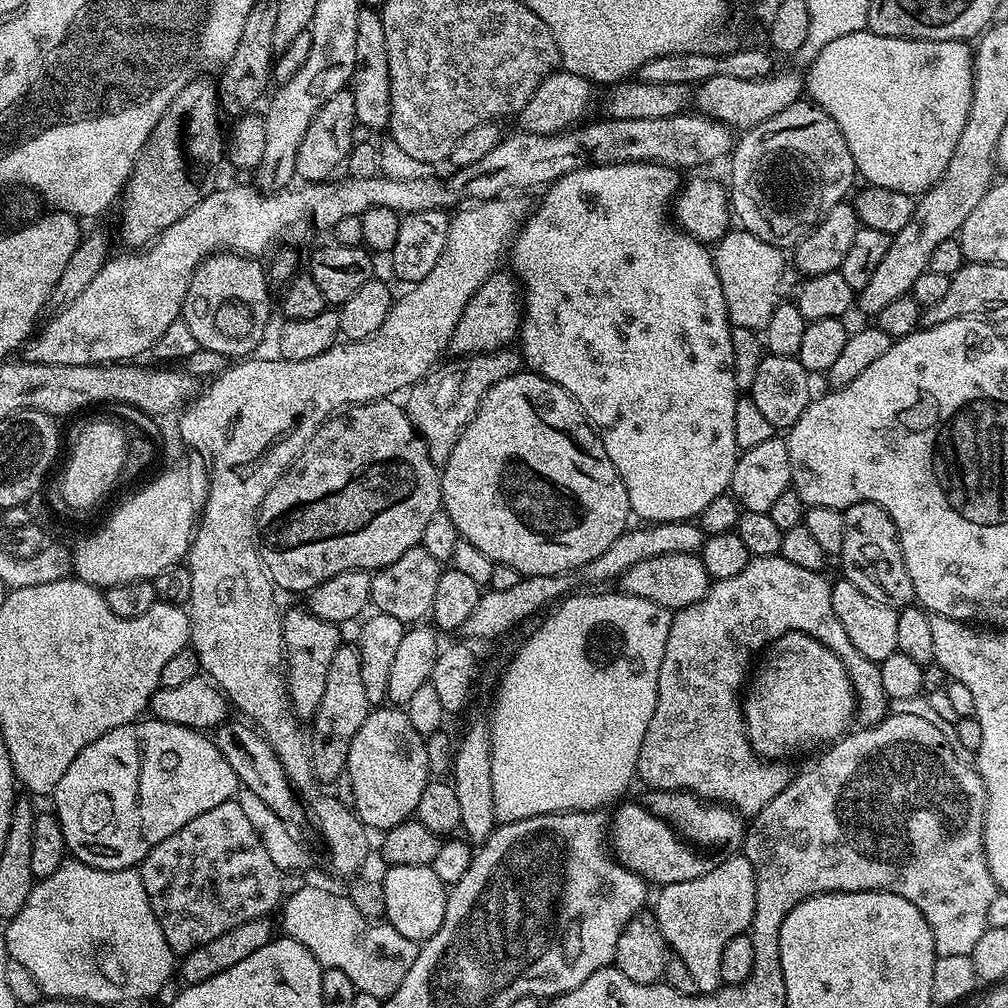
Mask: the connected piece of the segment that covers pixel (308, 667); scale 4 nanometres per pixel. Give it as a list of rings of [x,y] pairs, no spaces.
[[[307,607],[292,608],[283,613],[282,638],[284,639],[284,654],[286,657],[286,675],[288,677],[288,701],[292,704],[292,711],[300,718],[311,718],[316,715],[318,702],[322,702],[322,690],[326,690],[326,673],[330,671],[330,662],[334,654],[340,649],[342,637],[341,629],[337,625],[326,622],[315,612],[309,612]]]

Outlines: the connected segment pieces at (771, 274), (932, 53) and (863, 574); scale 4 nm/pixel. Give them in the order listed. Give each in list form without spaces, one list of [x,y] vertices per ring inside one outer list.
[[[729,230],[722,239],[716,241],[712,261],[718,274],[718,282],[722,282],[722,298],[726,298],[728,323],[733,328],[745,328],[759,333],[766,322],[770,322],[770,314],[774,314],[777,304],[782,300],[780,279],[784,276],[784,256],[785,253],[770,242],[762,242],[762,238],[743,230]]]
[[[867,30],[856,32],[854,34],[846,34],[846,38],[837,38],[835,42],[830,42],[830,46],[826,46],[820,53],[814,57],[811,64],[806,68],[806,92],[810,97],[811,103],[818,105],[822,110],[826,110],[826,114],[830,114],[830,118],[834,118],[834,122],[838,122],[838,130],[842,130],[842,138],[846,138],[846,146],[850,146],[850,154],[856,163],[857,173],[861,177],[864,176],[869,185],[874,188],[885,188],[886,190],[902,190],[902,194],[913,198],[919,197],[927,188],[934,186],[934,182],[938,182],[938,178],[942,178],[942,174],[946,170],[946,166],[950,162],[950,154],[954,154],[954,146],[958,146],[958,138],[962,135],[962,126],[966,126],[966,118],[970,110],[970,98],[972,97],[972,53],[973,49],[962,40],[907,40],[907,38],[894,38],[893,36],[879,36]]]
[[[858,502],[843,509],[842,515],[846,522],[846,535],[844,535],[842,546],[838,549],[838,561],[840,560],[841,566],[844,567],[843,579],[854,582],[854,586],[858,586],[858,590],[862,590],[866,598],[874,598],[874,602],[882,602],[897,610],[909,607],[914,600],[914,586],[906,570],[904,547],[900,545],[890,514],[886,514],[886,510],[882,510],[882,506],[874,502]]]

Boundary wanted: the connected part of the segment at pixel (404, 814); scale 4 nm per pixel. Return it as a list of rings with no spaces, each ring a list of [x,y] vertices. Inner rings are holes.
[[[400,706],[373,707],[366,722],[358,726],[358,734],[350,742],[346,775],[354,790],[351,807],[365,828],[387,830],[415,817],[418,798],[422,798],[430,779],[424,741]]]

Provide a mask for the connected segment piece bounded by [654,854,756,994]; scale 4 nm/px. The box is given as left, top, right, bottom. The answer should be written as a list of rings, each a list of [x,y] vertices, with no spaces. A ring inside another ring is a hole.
[[[733,854],[724,860],[710,874],[702,874],[702,878],[690,882],[674,882],[665,884],[659,889],[660,897],[656,900],[654,915],[664,935],[664,943],[682,962],[686,962],[694,983],[698,985],[698,993],[717,992],[722,987],[722,950],[726,950],[726,942],[735,936],[743,936],[751,929],[754,918],[754,902],[756,901],[756,871],[743,854]]]

